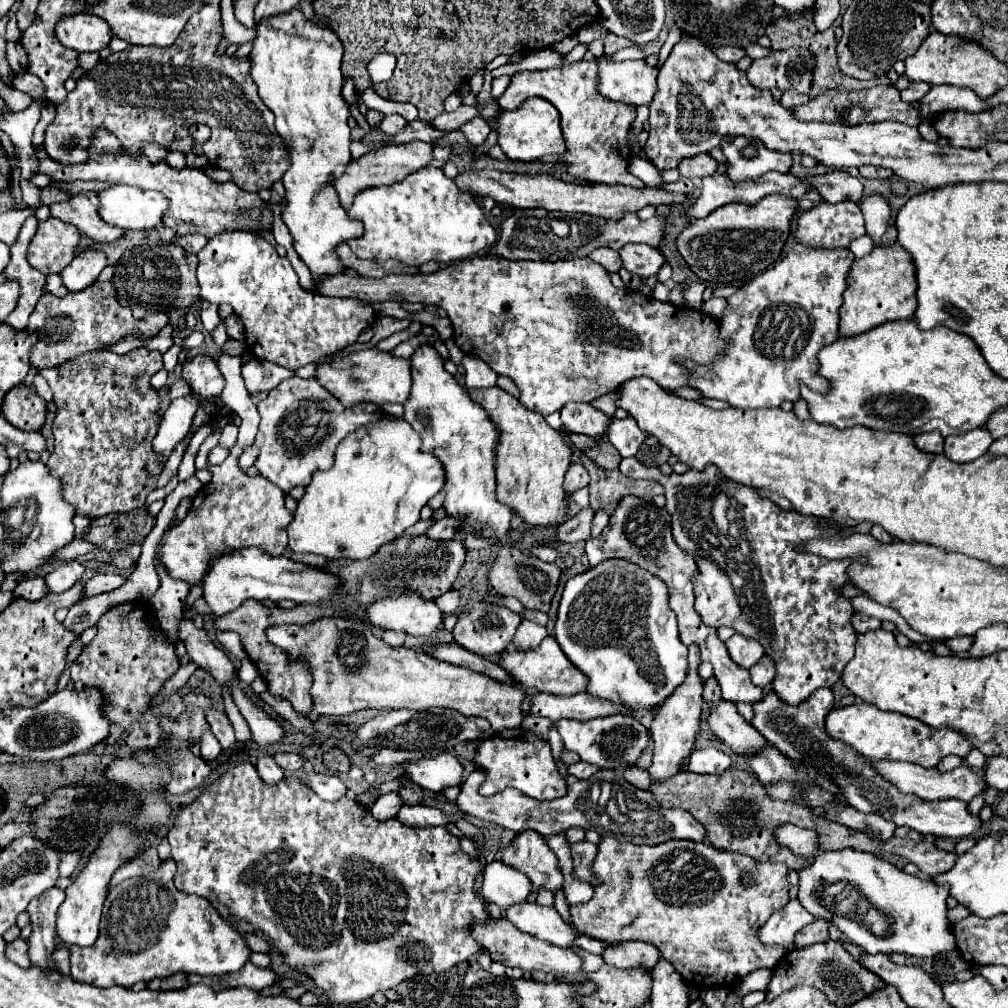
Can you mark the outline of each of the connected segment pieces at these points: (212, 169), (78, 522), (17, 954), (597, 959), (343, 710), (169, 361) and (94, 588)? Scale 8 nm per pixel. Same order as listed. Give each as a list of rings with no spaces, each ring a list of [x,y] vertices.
[[[208,166],[205,169],[205,173],[208,177],[210,177],[215,182],[227,182],[231,180],[231,173],[228,171],[216,168],[215,166]]]
[[[75,515],[73,523],[75,523],[75,537],[83,537],[87,531],[89,531],[89,525],[91,525],[91,517],[85,517],[85,515]]]
[[[15,939],[15,941],[7,943],[5,957],[9,961],[17,963],[19,967],[31,967],[31,961],[29,961],[29,955],[27,955],[27,941],[23,941],[23,939]]]
[[[577,949],[581,959],[583,959],[583,971],[597,971],[603,965],[603,957],[601,955],[593,955],[593,953],[585,953],[583,949]]]
[[[325,617],[315,623],[309,623],[305,627],[299,625],[279,625],[269,627],[267,637],[273,645],[287,651],[293,659],[307,659],[313,673],[313,687],[311,687],[311,699],[313,709],[311,715],[319,717],[343,717],[353,711],[361,709],[413,709],[413,711],[425,711],[431,707],[445,707],[459,711],[465,717],[483,717],[491,723],[493,731],[499,733],[503,729],[517,729],[523,721],[521,703],[527,695],[527,691],[521,685],[507,685],[497,679],[491,679],[487,675],[481,675],[477,671],[469,671],[457,665],[449,665],[443,661],[437,661],[429,657],[423,651],[413,651],[405,647],[389,647],[383,639],[375,637],[373,631],[355,619],[337,619],[337,617]]]
[[[184,343],[183,345],[180,345],[180,346],[173,345],[173,347],[171,347],[171,349],[167,351],[167,353],[163,353],[163,367],[165,367],[165,369],[167,369],[169,373],[171,373],[173,369],[175,369],[175,365],[177,365],[179,352],[181,352],[182,349],[184,348],[185,348]]]
[[[103,573],[103,575],[95,575],[91,579],[87,579],[83,583],[83,597],[91,597],[97,593],[105,593],[111,589],[117,589],[119,585],[123,585],[127,581],[127,577],[119,575],[119,573]]]

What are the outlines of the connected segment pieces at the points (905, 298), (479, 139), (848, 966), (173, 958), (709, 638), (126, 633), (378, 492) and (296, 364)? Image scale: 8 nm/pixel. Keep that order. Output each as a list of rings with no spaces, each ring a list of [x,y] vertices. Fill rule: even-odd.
[[[897,243],[873,247],[873,251],[861,259],[853,261],[853,269],[849,269],[851,281],[843,293],[843,305],[839,309],[839,335],[859,335],[877,323],[909,319],[917,309],[917,279],[913,271],[913,261],[909,253],[901,249]]]
[[[473,119],[471,125],[463,125],[463,127],[461,127],[461,133],[465,135],[465,139],[467,139],[473,147],[479,147],[479,145],[483,145],[485,139],[489,137],[491,125],[489,125],[485,119],[481,119],[481,125],[475,125],[475,123],[477,123],[477,119]]]
[[[825,941],[817,943],[813,947],[803,947],[803,949],[793,949],[787,951],[781,961],[773,969],[773,977],[767,987],[767,1001],[773,1001],[779,997],[785,989],[793,989],[795,985],[809,985],[815,989],[821,989],[827,999],[837,1005],[837,1007],[847,1007],[857,1001],[861,1001],[865,995],[885,989],[885,981],[865,969],[857,959],[853,959],[841,945],[841,941]]]
[[[169,859],[161,863],[155,873],[143,877],[131,877],[113,887],[103,905],[101,933],[91,947],[67,947],[71,951],[71,977],[81,983],[97,987],[131,987],[137,981],[163,979],[173,973],[199,973],[199,975],[225,975],[239,971],[251,955],[243,935],[225,921],[217,909],[199,895],[183,895],[173,885],[175,863]]]
[[[627,495],[619,501],[615,513],[611,515],[605,531],[597,539],[589,539],[585,543],[587,559],[591,565],[599,565],[607,559],[625,559],[631,563],[637,563],[639,567],[647,569],[651,575],[659,575],[661,581],[669,587],[669,607],[675,611],[677,621],[679,621],[679,639],[685,645],[697,643],[701,649],[701,659],[709,661],[715,671],[715,679],[723,691],[723,699],[729,701],[745,701],[745,703],[755,703],[759,701],[765,693],[761,687],[751,683],[749,671],[737,667],[733,659],[729,659],[725,643],[717,637],[717,629],[709,627],[701,621],[701,615],[693,609],[693,575],[697,573],[697,565],[693,557],[677,547],[673,533],[671,533],[671,517],[665,509],[657,507],[651,501]]]
[[[123,603],[109,609],[97,623],[95,639],[85,647],[81,657],[69,667],[71,679],[81,681],[85,687],[101,691],[105,703],[105,717],[127,731],[127,747],[155,747],[167,739],[167,733],[161,729],[159,719],[169,717],[177,719],[185,707],[181,707],[179,693],[173,693],[169,699],[153,705],[159,697],[167,679],[179,669],[179,659],[175,657],[173,645],[163,641],[157,631],[149,629],[145,607],[139,603]]]
[[[383,417],[381,421],[369,423],[369,427],[357,427],[357,431],[353,431],[353,435],[347,435],[337,445],[333,467],[327,469],[327,471],[315,471],[311,483],[305,487],[303,497],[297,501],[297,509],[293,513],[293,521],[289,523],[289,529],[287,529],[291,551],[297,551],[297,553],[313,553],[313,555],[321,555],[321,557],[327,557],[327,559],[341,559],[341,557],[347,557],[347,559],[367,559],[373,553],[377,553],[377,549],[381,545],[385,545],[385,543],[395,541],[397,537],[401,537],[411,525],[415,525],[419,521],[419,513],[421,513],[423,505],[431,497],[435,497],[443,489],[443,485],[445,485],[445,469],[441,467],[441,463],[433,455],[421,453],[419,447],[421,447],[421,437],[417,435],[417,431],[413,431],[413,427],[405,419],[387,419],[387,417]]]
[[[251,231],[219,233],[199,251],[197,257],[197,281],[201,287],[201,297],[209,303],[229,303],[233,307],[235,315],[243,321],[247,349],[261,361],[271,361],[285,369],[299,369],[323,355],[333,355],[333,351],[353,345],[361,331],[371,327],[375,321],[375,311],[363,301],[335,299],[301,289],[297,273],[287,257],[279,257],[269,241]]]

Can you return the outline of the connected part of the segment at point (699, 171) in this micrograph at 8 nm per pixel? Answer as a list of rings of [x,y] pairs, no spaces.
[[[697,155],[697,157],[685,159],[685,161],[679,165],[679,173],[681,173],[683,177],[695,179],[695,181],[699,181],[701,177],[713,175],[715,171],[717,171],[717,161],[715,161],[711,155]]]

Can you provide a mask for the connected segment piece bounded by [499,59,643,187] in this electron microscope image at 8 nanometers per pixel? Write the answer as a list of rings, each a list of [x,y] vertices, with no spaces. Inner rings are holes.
[[[577,61],[571,65],[547,69],[547,71],[521,71],[513,75],[511,85],[501,95],[501,109],[519,107],[529,97],[543,97],[555,105],[563,123],[563,139],[567,143],[567,153],[561,161],[565,163],[565,173],[575,179],[589,183],[621,183],[631,187],[643,187],[643,183],[629,175],[631,149],[627,135],[637,117],[635,107],[624,103],[613,103],[597,93],[595,87],[597,61]]]

